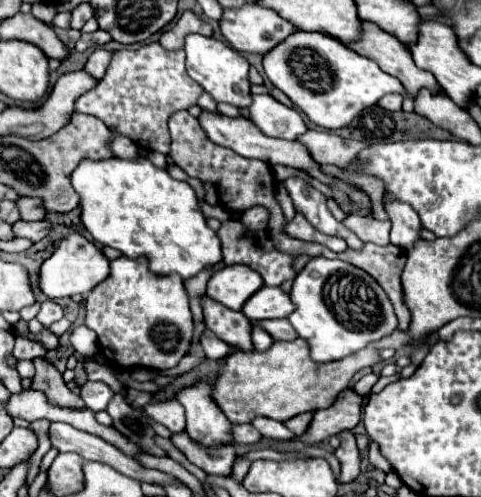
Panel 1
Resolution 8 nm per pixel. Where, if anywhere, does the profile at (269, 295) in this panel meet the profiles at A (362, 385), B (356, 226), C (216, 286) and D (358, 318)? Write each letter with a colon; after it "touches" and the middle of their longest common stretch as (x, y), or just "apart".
A: apart
B: apart
C: touches (250, 297)
D: touches (293, 303)

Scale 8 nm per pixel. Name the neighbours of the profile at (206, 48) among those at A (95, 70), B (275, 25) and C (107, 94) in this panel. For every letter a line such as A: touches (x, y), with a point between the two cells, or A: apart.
A: apart
B: touches (233, 47)
C: touches (188, 73)

